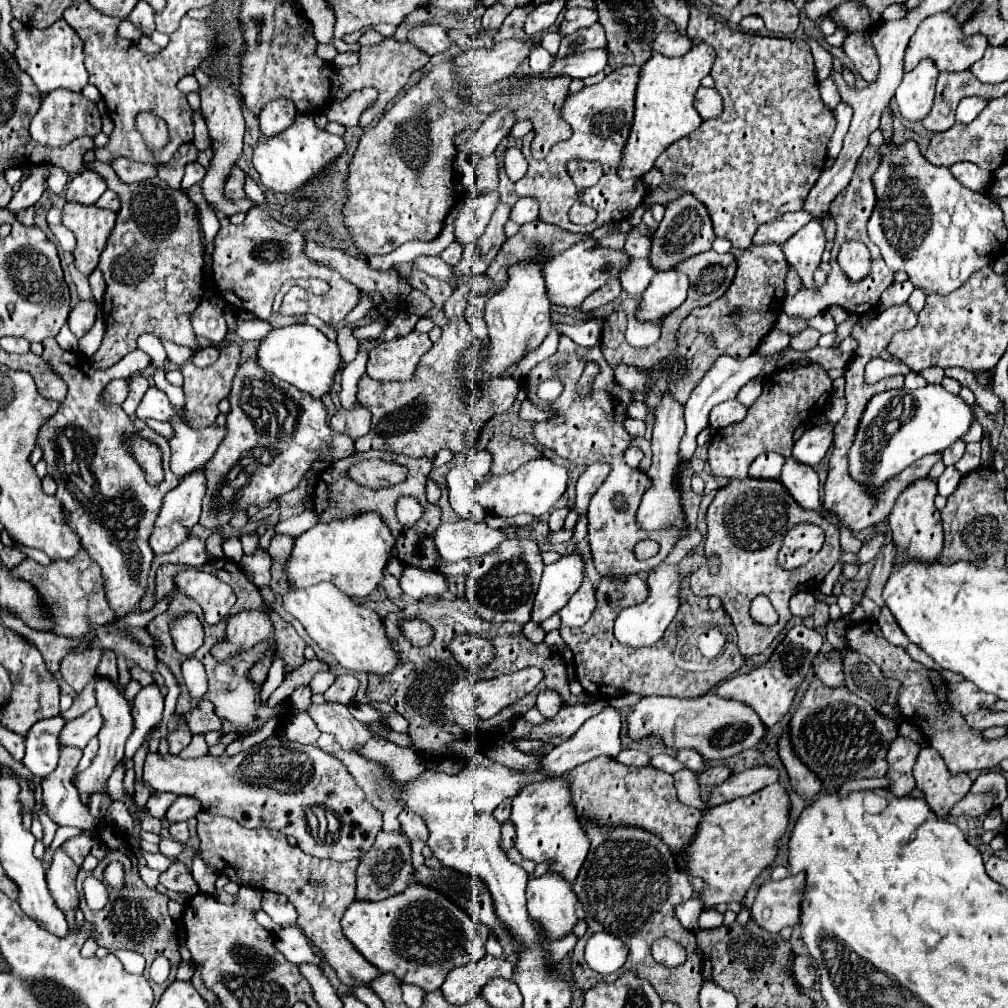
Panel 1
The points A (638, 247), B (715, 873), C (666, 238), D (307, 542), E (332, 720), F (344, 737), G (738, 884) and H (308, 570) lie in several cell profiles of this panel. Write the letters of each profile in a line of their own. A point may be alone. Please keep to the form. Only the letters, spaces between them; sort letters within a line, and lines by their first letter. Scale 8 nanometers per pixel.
A
B G
C
D H
E F

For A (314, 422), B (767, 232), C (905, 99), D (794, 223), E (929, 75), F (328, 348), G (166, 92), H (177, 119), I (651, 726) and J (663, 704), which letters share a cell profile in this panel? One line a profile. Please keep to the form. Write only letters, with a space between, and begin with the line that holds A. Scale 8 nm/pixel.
A
B D
C E
F
G H
I J

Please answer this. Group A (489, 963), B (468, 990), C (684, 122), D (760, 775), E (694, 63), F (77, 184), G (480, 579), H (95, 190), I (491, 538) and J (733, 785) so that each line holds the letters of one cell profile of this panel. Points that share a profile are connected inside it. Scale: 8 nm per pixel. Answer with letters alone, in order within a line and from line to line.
A B
C E
D J
F H
G
I

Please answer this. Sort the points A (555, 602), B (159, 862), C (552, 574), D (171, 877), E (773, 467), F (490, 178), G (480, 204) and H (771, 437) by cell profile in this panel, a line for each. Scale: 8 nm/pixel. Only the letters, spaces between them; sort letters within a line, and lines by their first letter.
A C
B
D
E
F
G
H

